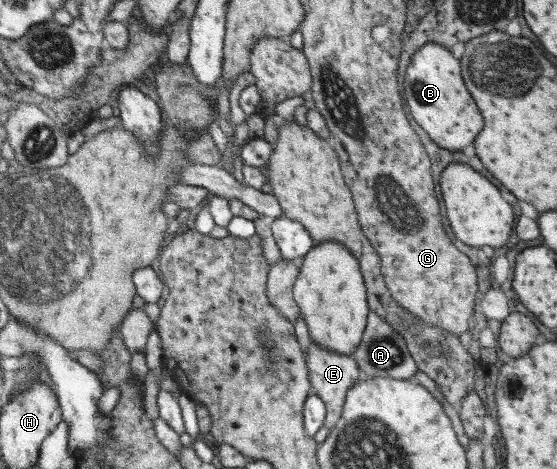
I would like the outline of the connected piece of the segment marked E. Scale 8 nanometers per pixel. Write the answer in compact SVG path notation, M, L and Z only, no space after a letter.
M312 341L312 345L308 349L308 363L313 389L327 405L328 413L324 426L332 430L336 427L338 420L345 411L345 403L349 389L364 377L364 373L353 355L330 351L330 348L320 347L314 341Z

